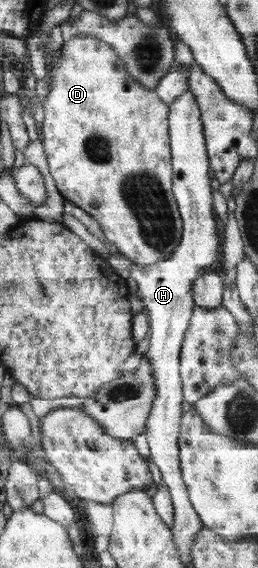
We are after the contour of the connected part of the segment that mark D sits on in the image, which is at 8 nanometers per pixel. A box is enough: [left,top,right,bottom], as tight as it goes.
[41,36,183,265]

